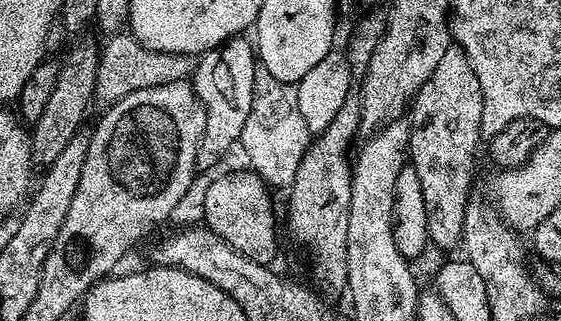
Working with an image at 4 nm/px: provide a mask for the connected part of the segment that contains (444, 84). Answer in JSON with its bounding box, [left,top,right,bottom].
[408,45,483,251]

